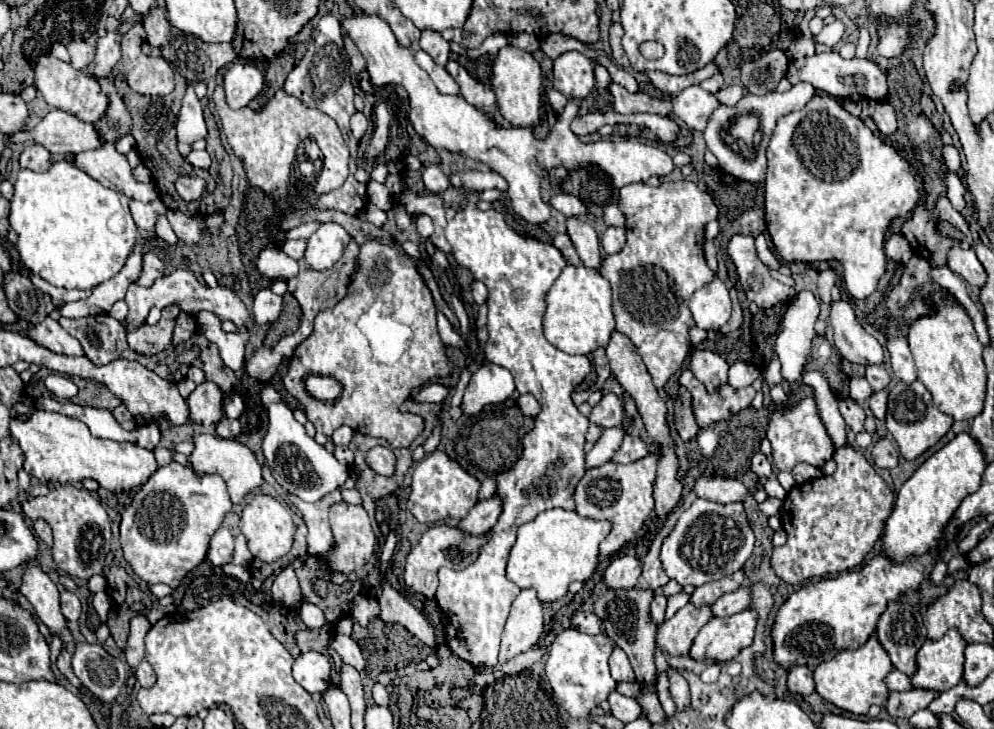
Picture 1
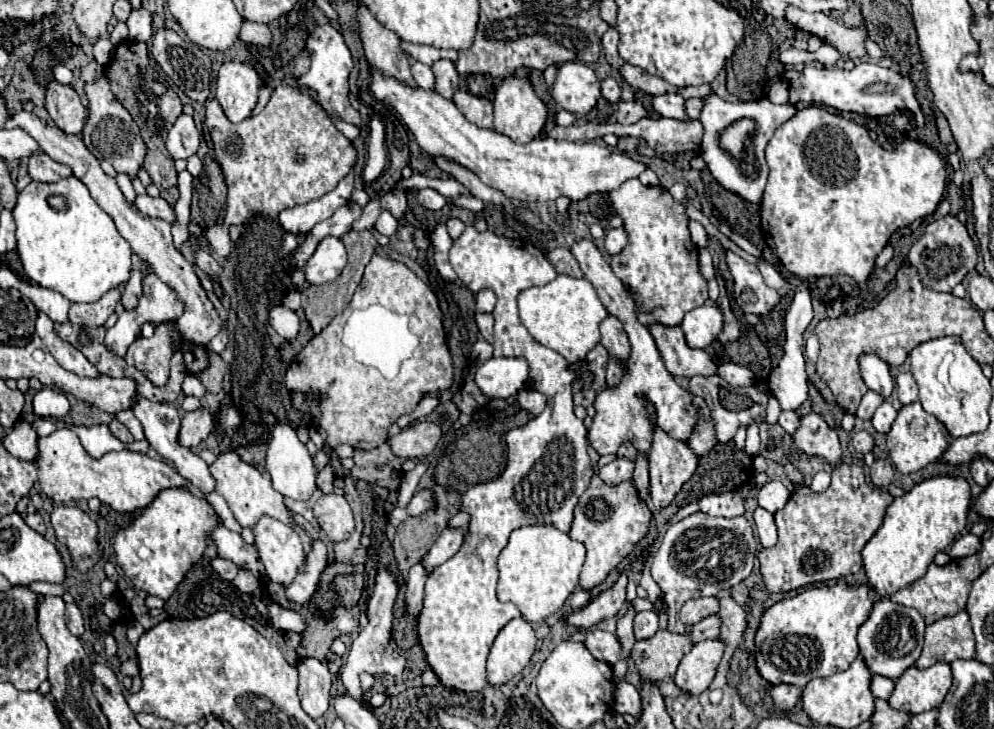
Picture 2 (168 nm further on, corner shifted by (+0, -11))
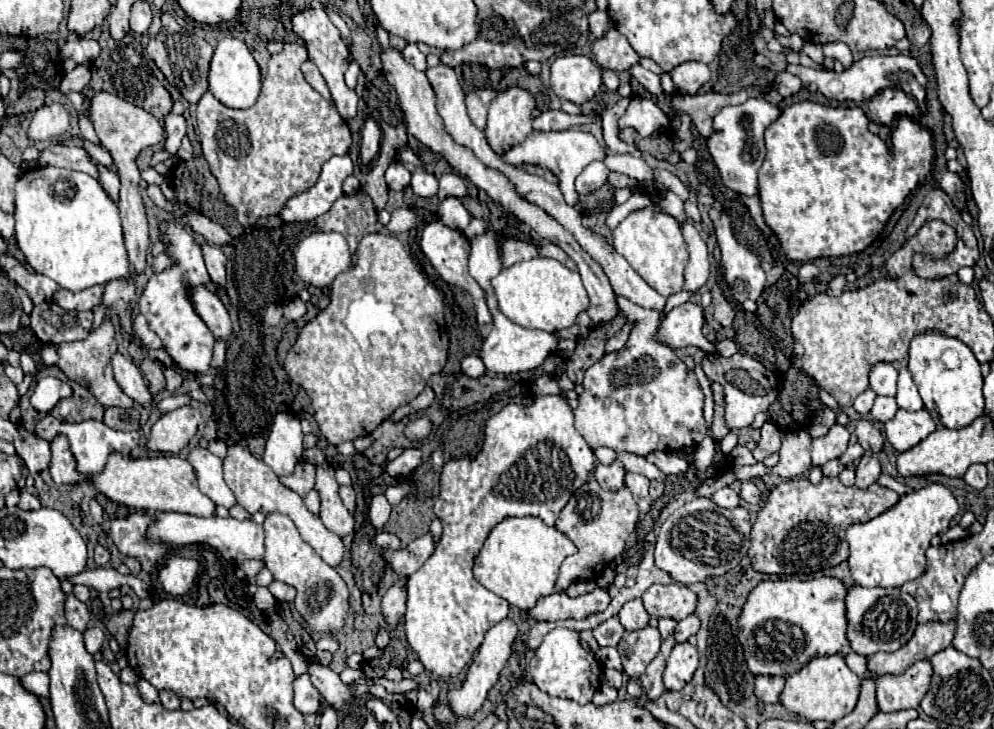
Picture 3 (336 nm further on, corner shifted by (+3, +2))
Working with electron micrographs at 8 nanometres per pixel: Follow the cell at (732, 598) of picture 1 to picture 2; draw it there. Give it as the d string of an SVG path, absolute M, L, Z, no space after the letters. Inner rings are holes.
M719 615L705 617L705 619L699 621L697 625L693 625L693 629L691 629L693 643L705 641L705 639L717 639L719 633L721 633L721 617L719 617Z

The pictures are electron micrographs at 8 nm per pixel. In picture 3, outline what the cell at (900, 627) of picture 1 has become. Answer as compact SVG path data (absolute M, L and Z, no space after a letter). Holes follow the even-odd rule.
M852 586L846 594L848 642L856 654L872 656L876 652L894 652L902 648L916 630L918 606L916 600L900 592L900 588L862 588Z

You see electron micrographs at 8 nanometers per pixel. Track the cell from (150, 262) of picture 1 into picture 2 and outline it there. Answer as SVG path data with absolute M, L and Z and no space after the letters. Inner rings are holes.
M133 269L131 271L131 279L125 283L123 287L123 297L121 297L121 305L125 309L133 309L141 297L141 291L143 291L143 273L139 269Z

